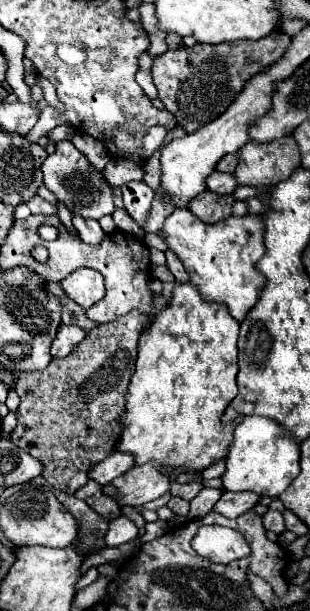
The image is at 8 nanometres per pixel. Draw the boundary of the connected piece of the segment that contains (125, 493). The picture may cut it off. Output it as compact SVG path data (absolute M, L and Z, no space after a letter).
M152 462L132 466L126 474L112 482L120 490L120 504L142 506L170 492L170 476L162 474Z

